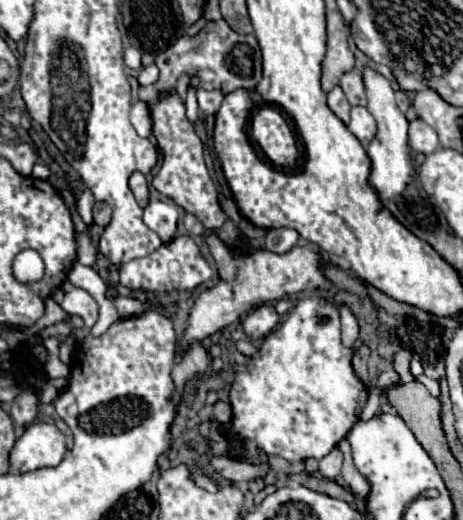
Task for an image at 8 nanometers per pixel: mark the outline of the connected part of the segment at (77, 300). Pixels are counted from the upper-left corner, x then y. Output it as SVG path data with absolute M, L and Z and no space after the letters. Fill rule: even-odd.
M69 280L63 282L63 292L65 292L65 298L61 302L61 308L67 312L67 314L77 314L85 320L85 326L91 328L97 320L97 302L89 296L87 290L83 288L77 288L73 286Z

